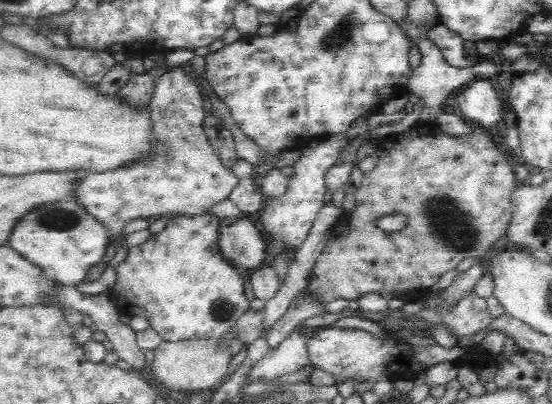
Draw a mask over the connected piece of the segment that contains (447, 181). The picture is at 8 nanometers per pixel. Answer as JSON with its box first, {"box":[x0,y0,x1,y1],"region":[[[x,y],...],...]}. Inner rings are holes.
{"box":[307,122,520,304],"region":[[[418,122],[417,125],[412,127],[408,132],[399,137],[393,147],[387,153],[387,163],[377,162],[375,167],[369,172],[364,174],[362,182],[355,191],[355,208],[349,211],[349,219],[343,223],[343,231],[346,231],[347,237],[339,237],[335,235],[335,239],[327,242],[323,251],[319,253],[315,260],[314,267],[312,268],[309,287],[307,290],[317,298],[317,300],[327,304],[333,300],[357,300],[360,296],[366,294],[377,294],[385,297],[386,299],[394,298],[404,300],[407,302],[419,302],[427,295],[429,289],[436,285],[441,276],[452,269],[456,269],[465,257],[480,257],[490,251],[496,244],[499,244],[503,233],[507,229],[507,225],[511,221],[511,193],[515,191],[520,182],[515,178],[514,169],[511,169],[507,163],[508,153],[502,152],[495,146],[493,138],[487,129],[474,128],[469,129],[465,135],[461,137],[453,137],[445,131],[438,129],[435,124],[428,122]],[[401,213],[405,215],[405,226],[395,231],[385,231],[377,225],[377,221],[386,215],[393,215]]]}

